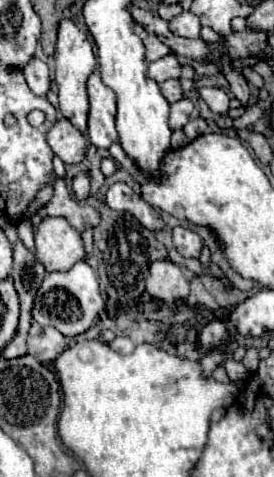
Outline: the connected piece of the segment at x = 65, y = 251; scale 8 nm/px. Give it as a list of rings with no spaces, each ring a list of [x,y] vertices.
[[[45,218],[41,226],[35,232],[35,248],[37,248],[37,260],[45,266],[47,272],[67,272],[75,262],[85,258],[85,248],[81,236],[65,222],[65,218]]]

